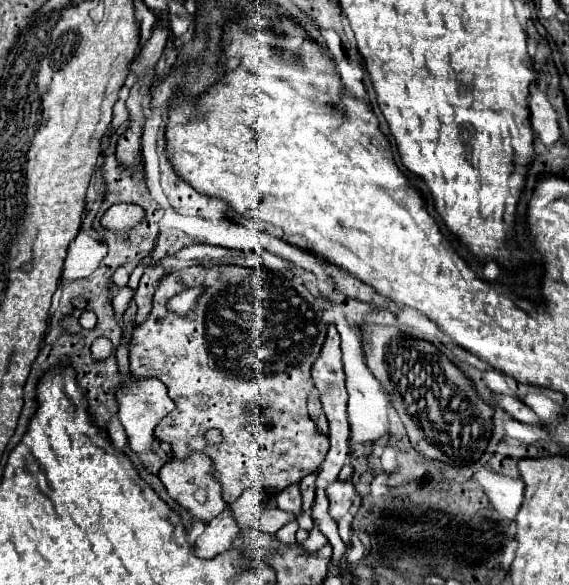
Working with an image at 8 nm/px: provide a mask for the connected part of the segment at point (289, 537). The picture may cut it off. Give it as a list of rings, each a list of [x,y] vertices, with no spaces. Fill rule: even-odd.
[[[291,521],[289,525],[285,525],[285,527],[279,531],[279,539],[281,539],[283,543],[293,545],[293,543],[295,543],[295,531],[297,531],[297,529],[299,529],[297,521]]]

